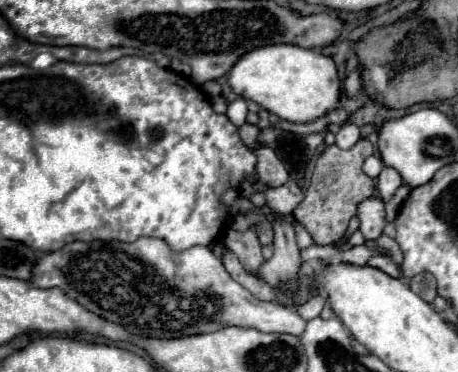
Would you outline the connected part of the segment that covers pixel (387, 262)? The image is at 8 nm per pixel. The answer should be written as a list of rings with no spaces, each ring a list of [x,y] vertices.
[[[375,255],[375,257],[371,257],[371,261],[367,261],[367,265],[375,267],[375,269],[379,269],[379,271],[391,275],[391,277],[399,277],[401,275],[399,267],[393,263],[393,259],[389,255]]]

